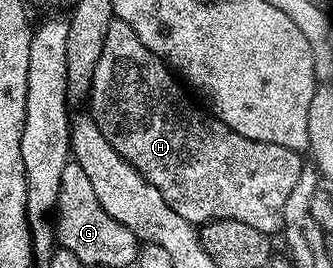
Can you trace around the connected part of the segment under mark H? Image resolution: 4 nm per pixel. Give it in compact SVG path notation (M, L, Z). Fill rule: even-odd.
M113 18L102 41L102 57L98 57L90 92L90 114L98 129L102 129L102 137L118 149L118 153L147 183L166 197L166 205L170 205L178 217L186 217L186 221L193 225L229 218L275 236L284 226L282 209L286 209L286 197L290 197L290 189L294 189L300 176L301 152L242 137L242 133L230 129L215 115L205 114L203 110L195 111L183 90L185 88L168 64L138 41L138 33L134 33L126 21Z

